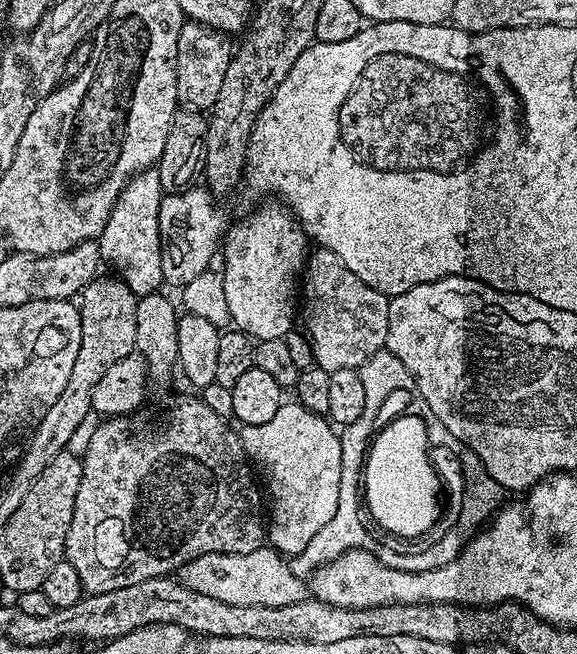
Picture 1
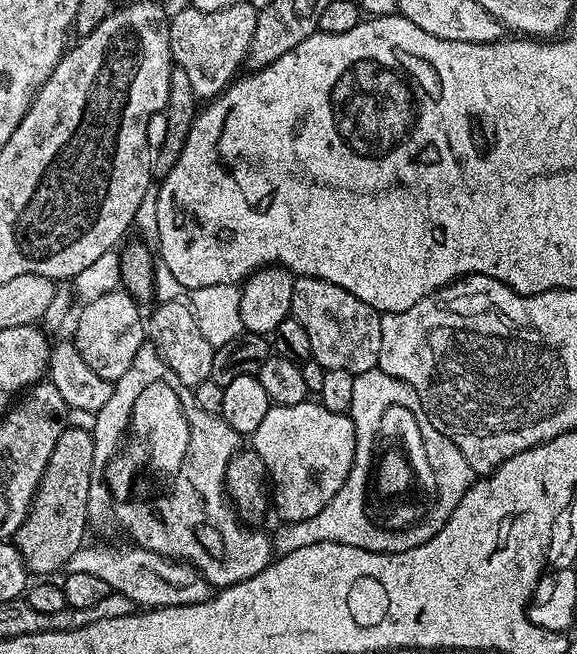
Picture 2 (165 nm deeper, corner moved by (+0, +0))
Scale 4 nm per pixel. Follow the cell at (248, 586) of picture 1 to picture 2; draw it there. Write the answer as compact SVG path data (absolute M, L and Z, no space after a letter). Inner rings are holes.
M91 544L74 550L70 560L64 564L63 571L67 574L90 574L102 578L108 589L130 598L133 605L141 609L201 604L210 595L210 585L204 575L183 560L172 560L168 556L135 546L111 548L108 544Z

